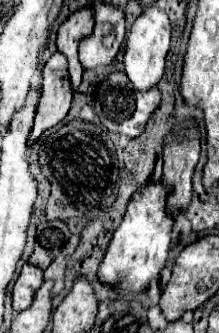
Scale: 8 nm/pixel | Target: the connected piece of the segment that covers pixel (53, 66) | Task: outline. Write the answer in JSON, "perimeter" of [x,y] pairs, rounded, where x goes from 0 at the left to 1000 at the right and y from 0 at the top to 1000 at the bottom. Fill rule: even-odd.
{"perimeter":[[[247,156],[192,204],[192,282],[128,432],[146,432],[201,390],[283,366],[320,330],[320,306],[329,270],[311,252],[311,180],[292,180],[274,156]]]}

